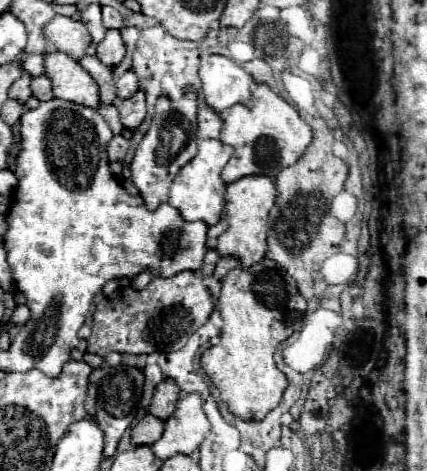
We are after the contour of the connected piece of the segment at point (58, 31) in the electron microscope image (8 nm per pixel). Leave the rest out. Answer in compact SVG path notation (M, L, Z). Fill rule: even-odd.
M54 16L44 26L44 36L64 54L80 60L86 54L86 46L92 42L86 26L66 16Z

